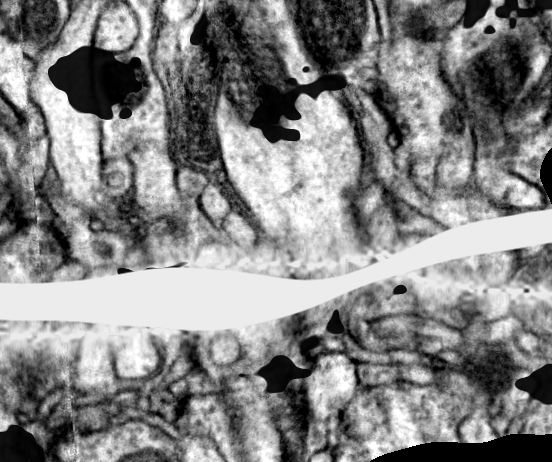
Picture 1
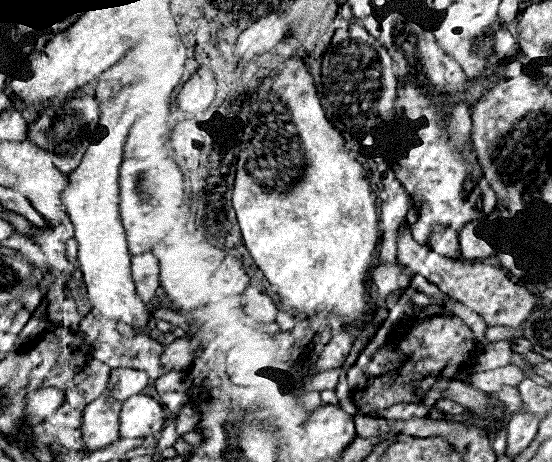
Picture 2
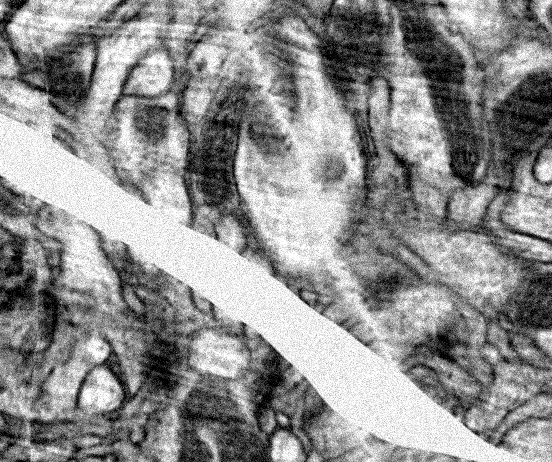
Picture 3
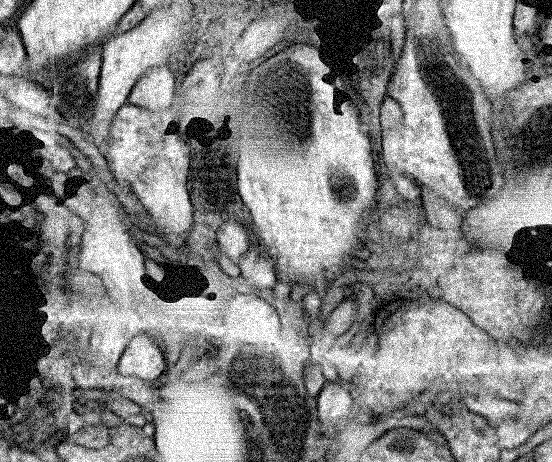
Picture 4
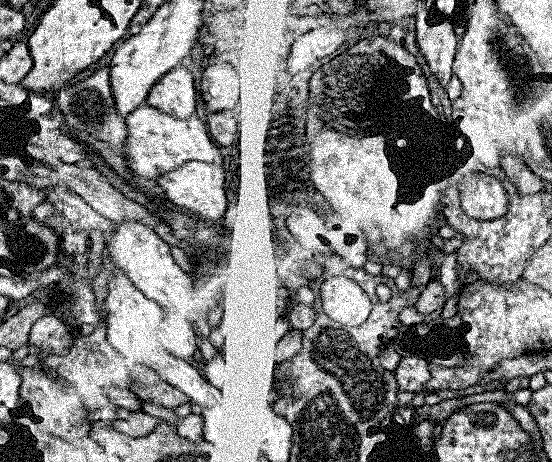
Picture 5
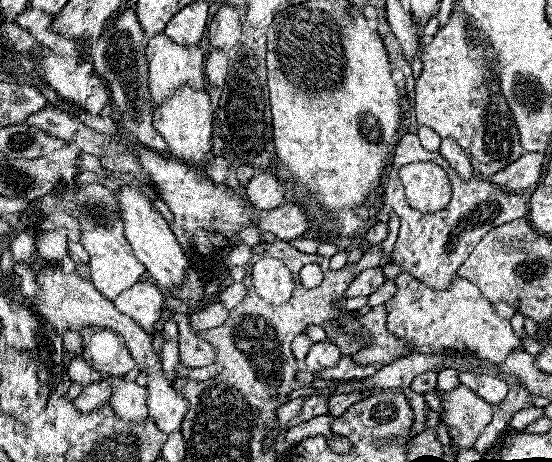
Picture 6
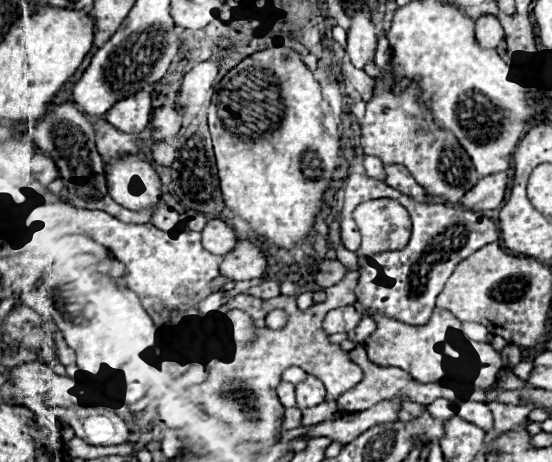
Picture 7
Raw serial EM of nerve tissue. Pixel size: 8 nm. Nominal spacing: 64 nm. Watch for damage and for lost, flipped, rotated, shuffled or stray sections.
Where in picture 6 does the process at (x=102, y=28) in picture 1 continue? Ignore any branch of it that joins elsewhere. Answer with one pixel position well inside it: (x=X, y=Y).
(x=188, y=25)

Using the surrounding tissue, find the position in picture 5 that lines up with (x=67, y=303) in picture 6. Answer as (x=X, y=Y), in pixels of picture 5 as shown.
(x=90, y=364)

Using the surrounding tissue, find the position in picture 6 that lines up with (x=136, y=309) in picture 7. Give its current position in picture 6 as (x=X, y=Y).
(x=171, y=246)

